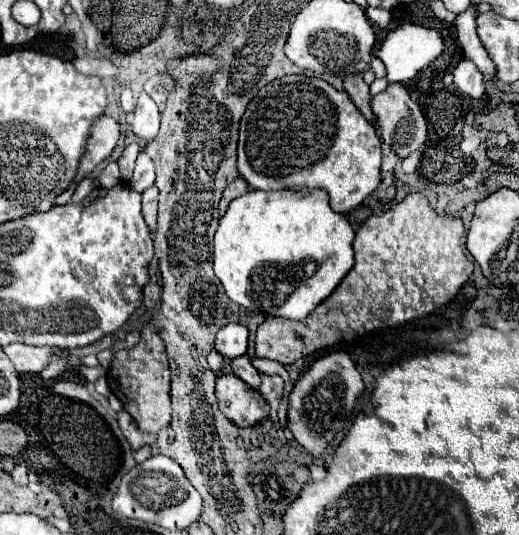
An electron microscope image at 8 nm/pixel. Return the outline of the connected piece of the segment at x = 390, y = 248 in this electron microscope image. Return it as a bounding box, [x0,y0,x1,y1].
[255,194,473,364]

